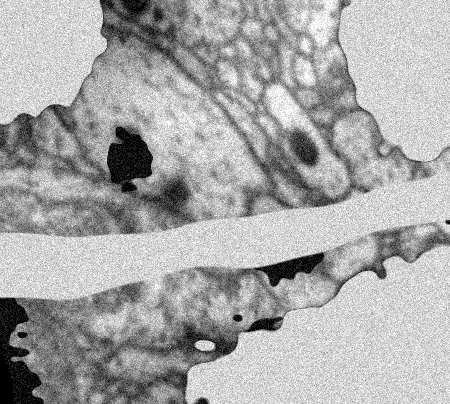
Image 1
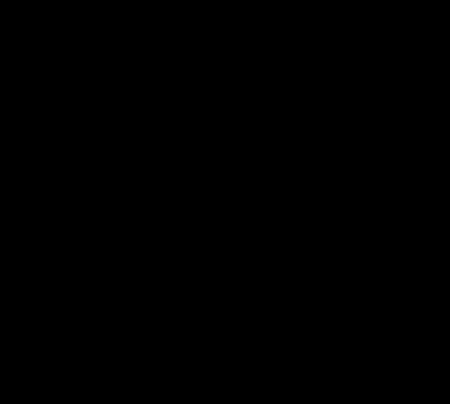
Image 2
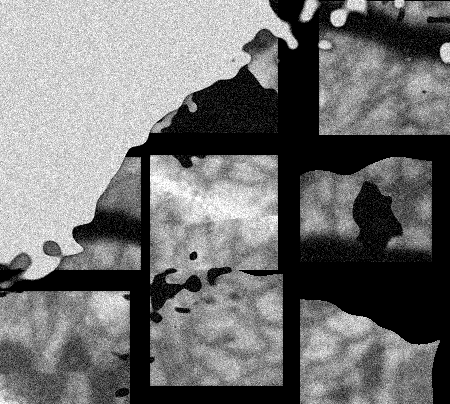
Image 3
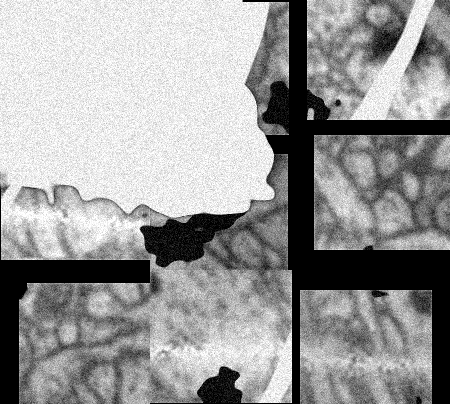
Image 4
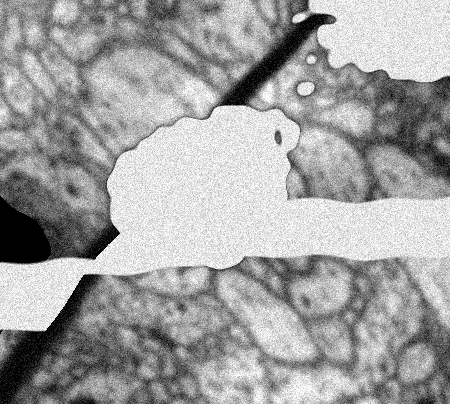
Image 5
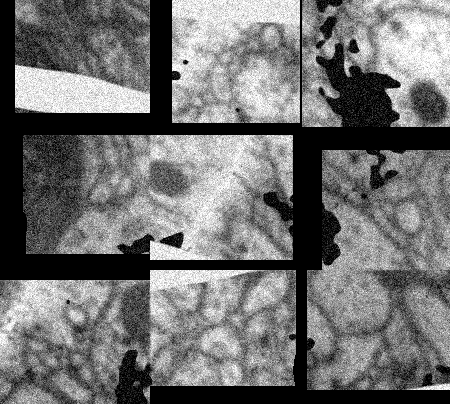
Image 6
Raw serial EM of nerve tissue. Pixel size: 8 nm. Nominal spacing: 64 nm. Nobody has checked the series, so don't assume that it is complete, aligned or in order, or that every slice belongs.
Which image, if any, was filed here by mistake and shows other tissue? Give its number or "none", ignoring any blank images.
3

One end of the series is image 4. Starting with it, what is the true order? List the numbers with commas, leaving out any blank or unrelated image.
4, 6, 5, 1

